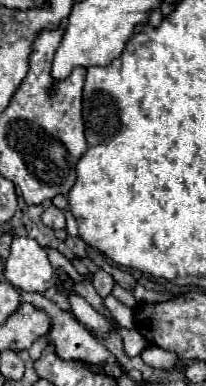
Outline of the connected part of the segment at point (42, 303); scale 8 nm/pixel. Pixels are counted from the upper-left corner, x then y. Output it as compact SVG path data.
M19 291L21 301L33 303L39 309L45 309L45 313L53 321L53 329L49 331L49 343L55 345L57 355L61 359L81 359L87 363L115 363L117 357L107 351L79 321L73 319L71 313L61 311L55 303L45 301L39 293L27 293Z

